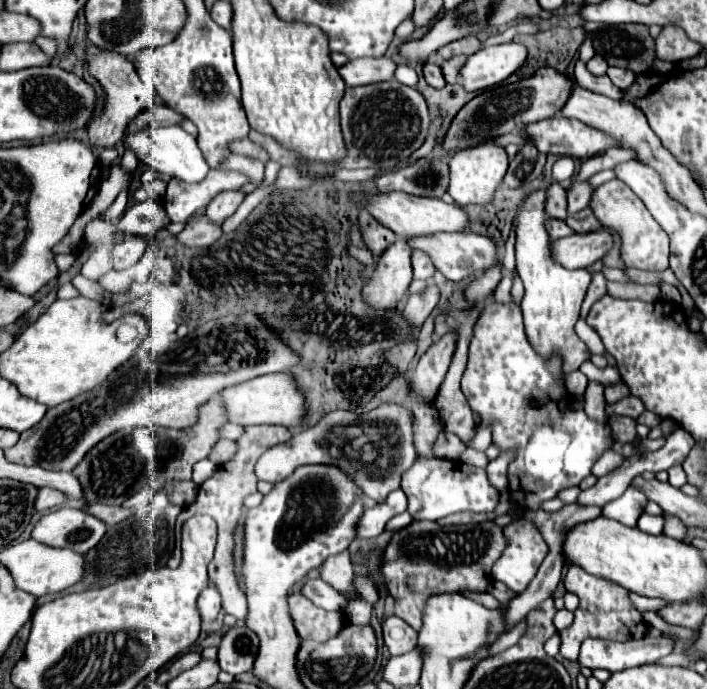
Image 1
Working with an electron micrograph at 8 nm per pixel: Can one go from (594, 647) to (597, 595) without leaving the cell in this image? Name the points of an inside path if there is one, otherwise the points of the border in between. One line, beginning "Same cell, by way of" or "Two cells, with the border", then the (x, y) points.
Two cells, with the border (578, 662), (578, 655), (580, 654), (581, 644), (586, 639), (602, 638), (605, 640), (626, 642), (629, 640), (641, 639), (645, 636)

